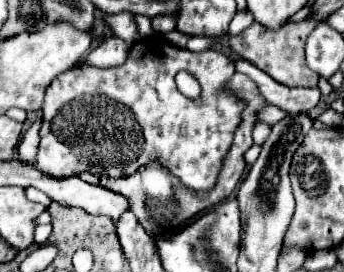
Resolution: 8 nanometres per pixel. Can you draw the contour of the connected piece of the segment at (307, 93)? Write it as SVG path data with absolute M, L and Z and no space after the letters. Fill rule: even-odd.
M235 59L235 67L239 73L245 73L253 79L253 83L257 85L261 97L271 103L277 105L283 111L289 113L301 113L301 111L311 111L317 103L319 103L319 89L303 89L303 87L285 87L281 83L277 83L275 79L271 79L267 73L263 73L261 69L253 67L249 61L245 59Z

